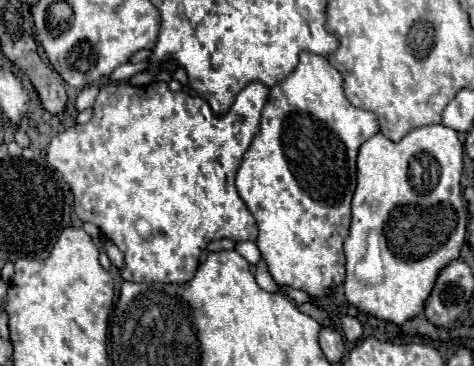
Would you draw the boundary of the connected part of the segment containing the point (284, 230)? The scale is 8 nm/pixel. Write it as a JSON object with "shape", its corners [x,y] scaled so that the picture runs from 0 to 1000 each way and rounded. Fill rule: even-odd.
{"shape":[[[633,142],[624,191],[570,246],[570,268],[553,301],[549,355],[502,459],[498,514],[540,596],[540,672],[586,781],[616,781],[654,809],[692,809],[700,803],[696,787],[730,760],[722,667],[738,623],[738,546],[751,514],[751,421],[759,393],[797,355],[802,344],[785,306],[734,279],[722,246],[717,197],[709,197],[684,153]]]}

